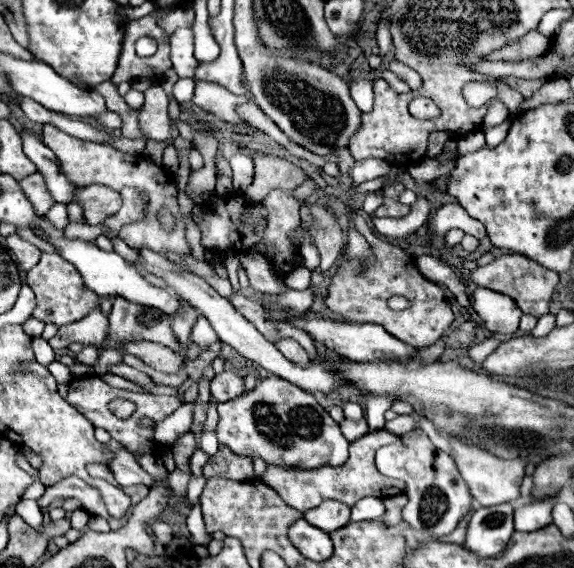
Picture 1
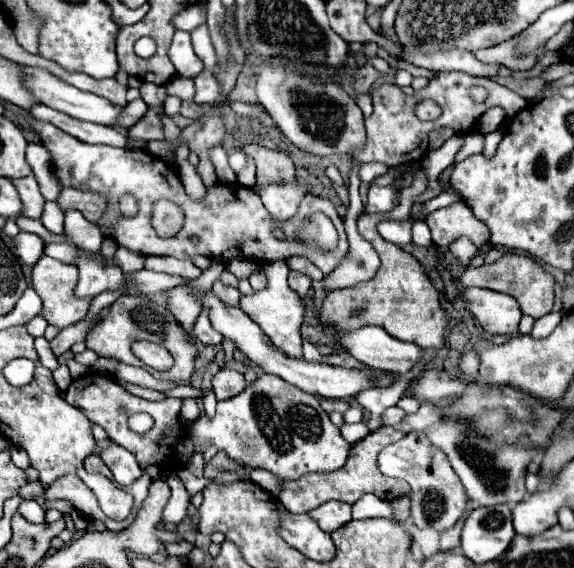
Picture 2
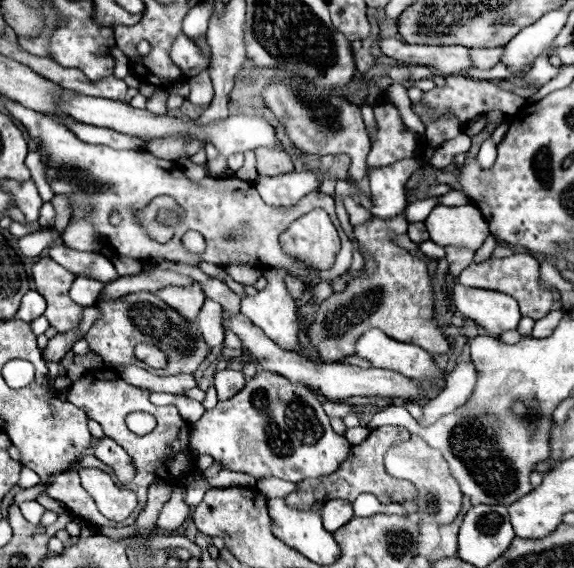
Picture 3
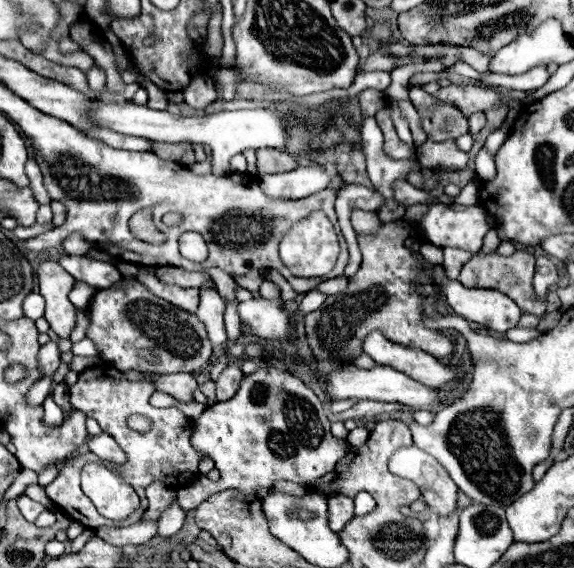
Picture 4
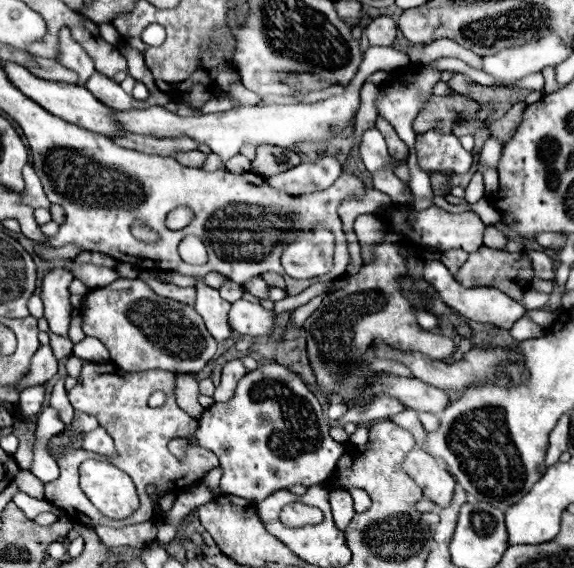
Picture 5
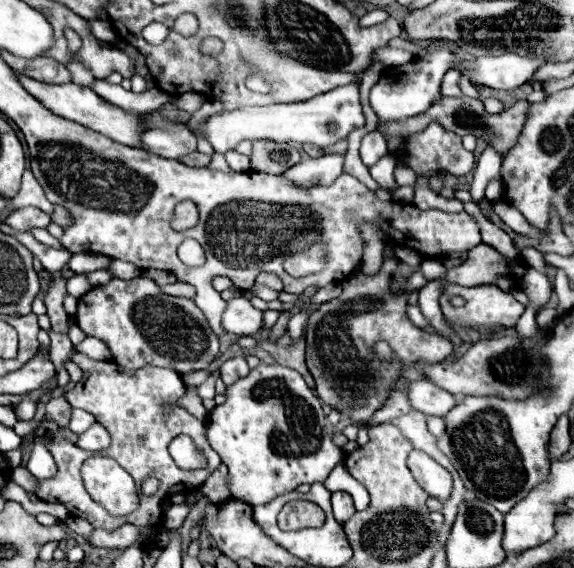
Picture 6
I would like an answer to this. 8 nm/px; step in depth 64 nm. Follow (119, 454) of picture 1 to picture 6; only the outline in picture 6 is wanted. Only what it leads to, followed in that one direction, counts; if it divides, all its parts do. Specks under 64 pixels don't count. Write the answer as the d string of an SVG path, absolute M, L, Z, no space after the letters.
M94 422L86 432L78 434L76 446L82 450L104 450L110 446L110 436L98 422Z

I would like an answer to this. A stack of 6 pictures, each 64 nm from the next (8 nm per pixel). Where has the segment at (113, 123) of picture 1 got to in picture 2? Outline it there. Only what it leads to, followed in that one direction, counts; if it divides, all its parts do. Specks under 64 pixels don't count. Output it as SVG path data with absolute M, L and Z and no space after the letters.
M138 98L138 100L134 100L134 102L130 102L130 104L126 106L126 116L120 117L118 119L118 124L124 126L124 122L126 122L126 124L129 123L129 125L132 126L142 114L146 114L146 110L148 110L146 102L144 102L142 98Z

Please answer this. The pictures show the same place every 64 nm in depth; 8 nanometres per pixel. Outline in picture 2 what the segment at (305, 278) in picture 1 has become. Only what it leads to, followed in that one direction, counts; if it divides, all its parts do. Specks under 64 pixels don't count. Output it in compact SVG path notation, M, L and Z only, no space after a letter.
M292 270L292 274L288 276L288 284L290 284L290 288L292 288L294 292L298 292L300 296L306 296L308 290L310 290L310 278L308 278L306 274L302 274L302 272L294 272L294 270Z

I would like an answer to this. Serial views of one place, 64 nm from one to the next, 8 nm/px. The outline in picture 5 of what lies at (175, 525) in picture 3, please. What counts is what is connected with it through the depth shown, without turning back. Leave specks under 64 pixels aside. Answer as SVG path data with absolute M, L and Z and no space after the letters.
M170 524L158 526L158 536L156 536L156 540L158 540L160 544L170 544L170 542L174 540L174 536L176 536L176 530L178 530L178 526L170 526Z

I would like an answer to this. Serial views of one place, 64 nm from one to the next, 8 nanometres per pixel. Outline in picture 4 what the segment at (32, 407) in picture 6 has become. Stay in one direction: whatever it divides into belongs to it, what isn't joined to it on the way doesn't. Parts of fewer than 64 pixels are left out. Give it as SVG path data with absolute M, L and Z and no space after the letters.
M48 376L36 382L26 394L27 403L31 406L41 405L52 390L52 381L53 378Z

